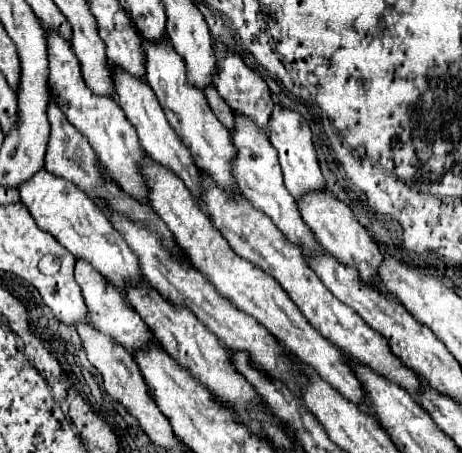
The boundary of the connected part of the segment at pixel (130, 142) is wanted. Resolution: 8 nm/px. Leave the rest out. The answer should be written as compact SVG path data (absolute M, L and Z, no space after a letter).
M53 30L47 32L47 52L49 52L49 78L51 86L55 86L55 102L59 102L59 108L67 116L67 120L89 140L91 148L99 156L99 160L107 166L109 174L117 180L117 184L131 196L135 196L139 202L149 202L143 176L139 172L139 162L143 160L143 148L139 146L135 128L131 122L127 122L127 116L123 114L121 106L111 96L99 96L93 94L91 88L85 84L79 60L75 58L69 42L55 34Z

